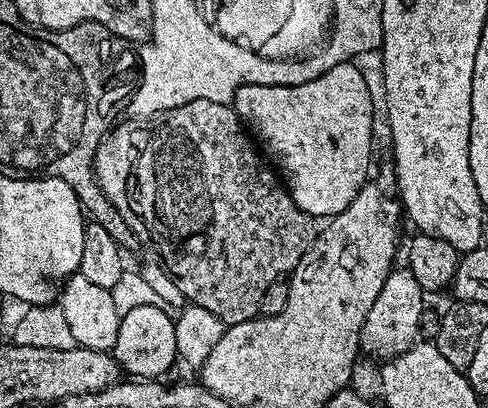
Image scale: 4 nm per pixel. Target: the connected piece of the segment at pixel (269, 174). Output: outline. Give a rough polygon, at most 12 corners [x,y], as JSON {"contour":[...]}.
{"contour":[[233,105],[119,121],[94,175],[189,305],[259,317],[320,230]]}

